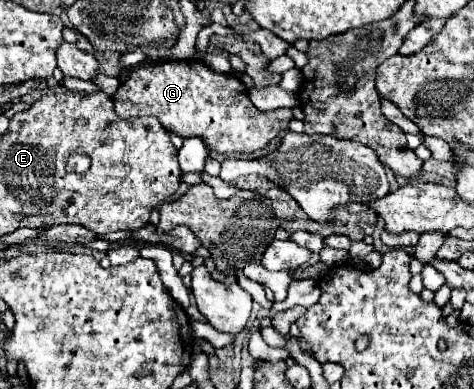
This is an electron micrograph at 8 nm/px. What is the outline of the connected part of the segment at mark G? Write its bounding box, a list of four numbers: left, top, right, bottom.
[112,60,292,154]

